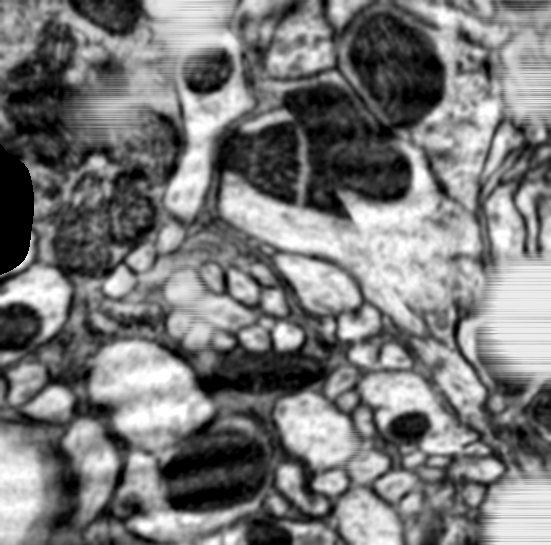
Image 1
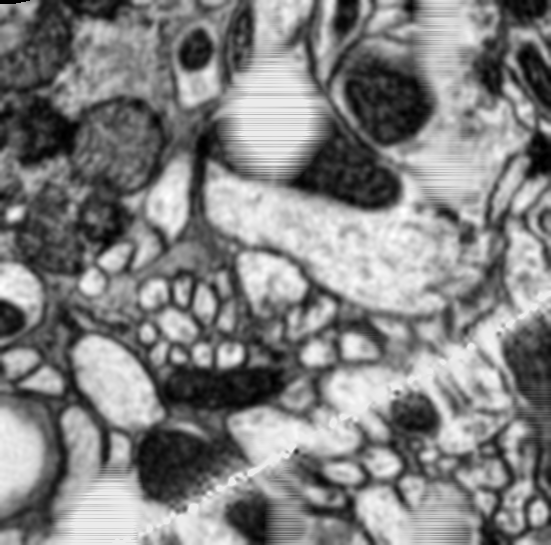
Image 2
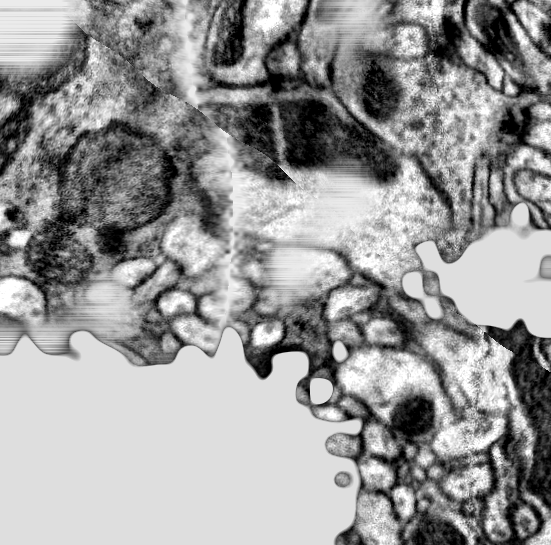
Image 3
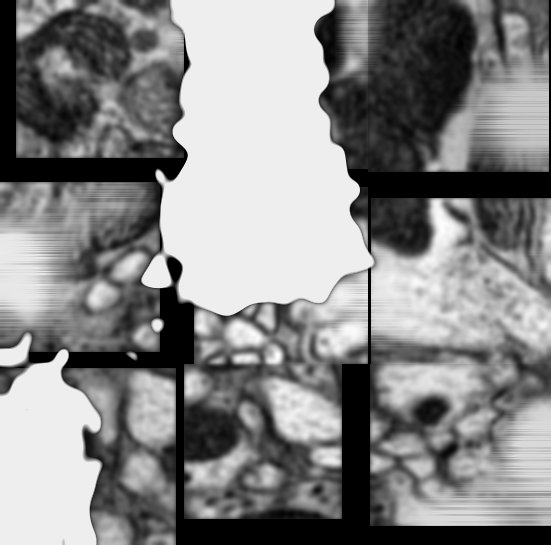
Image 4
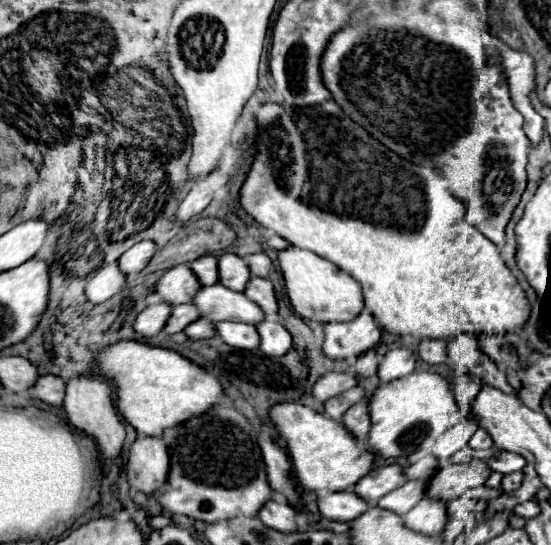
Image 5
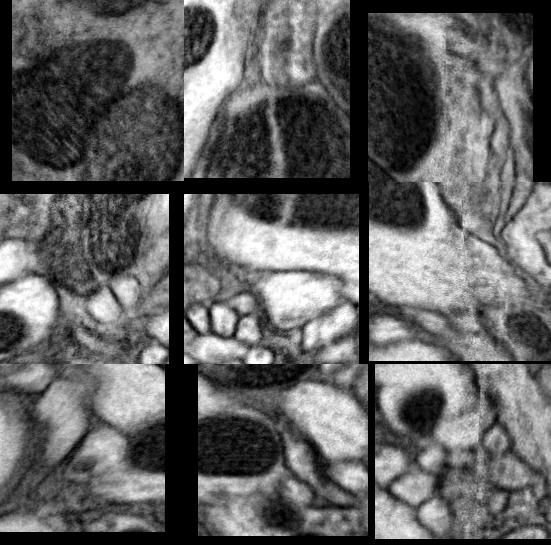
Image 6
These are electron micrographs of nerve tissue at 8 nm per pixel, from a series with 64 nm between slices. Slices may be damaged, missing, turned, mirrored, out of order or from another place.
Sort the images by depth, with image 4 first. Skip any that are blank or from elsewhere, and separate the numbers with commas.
4, 5, 6, 1, 2, 3

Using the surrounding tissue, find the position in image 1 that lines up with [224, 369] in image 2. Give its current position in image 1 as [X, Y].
[278, 348]

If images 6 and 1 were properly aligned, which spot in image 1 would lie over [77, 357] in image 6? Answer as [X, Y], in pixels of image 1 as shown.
[101, 347]

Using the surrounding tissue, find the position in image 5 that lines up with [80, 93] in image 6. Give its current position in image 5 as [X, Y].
[65, 64]

